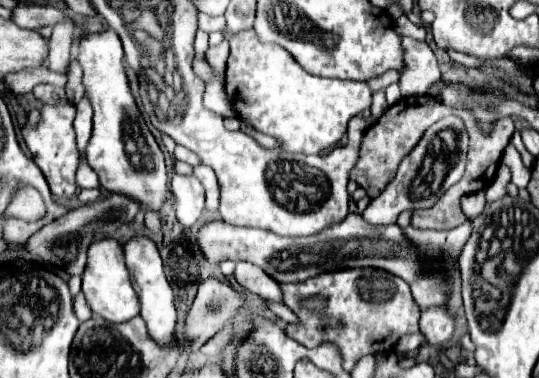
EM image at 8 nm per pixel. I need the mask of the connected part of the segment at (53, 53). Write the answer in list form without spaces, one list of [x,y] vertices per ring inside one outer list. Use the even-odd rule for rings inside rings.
[[[68,16],[68,20],[60,20],[60,24],[54,26],[52,36],[48,40],[50,70],[66,72],[68,60],[72,56],[72,40],[74,40],[74,18]]]

